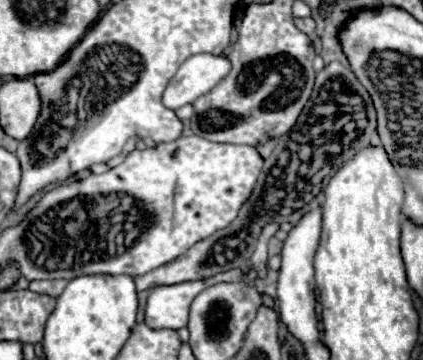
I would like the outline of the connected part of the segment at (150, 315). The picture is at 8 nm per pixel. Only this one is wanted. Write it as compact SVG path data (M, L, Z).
M229 270L219 276L197 280L197 282L183 282L173 286L155 286L147 298L147 310L145 310L145 324L149 328L171 328L179 330L187 326L189 306L191 300L207 286L215 282L233 282L241 280L243 270Z

